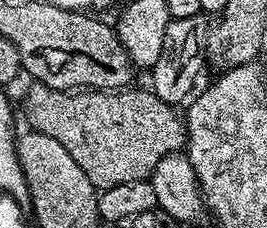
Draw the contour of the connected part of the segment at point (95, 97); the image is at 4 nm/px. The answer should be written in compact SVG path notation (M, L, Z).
M41 84L31 87L26 94L30 126L62 144L98 192L126 181L149 179L162 157L186 145L183 115L149 88L63 92Z

